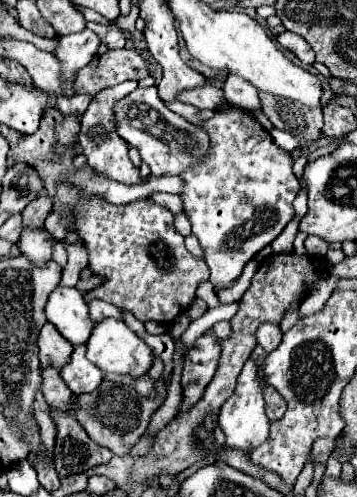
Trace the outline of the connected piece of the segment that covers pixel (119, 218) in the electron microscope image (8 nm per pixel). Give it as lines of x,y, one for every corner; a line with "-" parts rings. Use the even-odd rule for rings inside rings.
63,180
57,182
53,200
53,210
45,220
47,230
59,240
65,240
69,230
75,230
89,250
89,268
107,280
103,286
91,290
85,300
103,298
117,308
133,312
141,322
153,320
167,324
195,302
197,286
209,280
207,264
187,252
185,238
175,230
171,210
165,210
149,198
115,206
99,194
85,194
73,182
-
63,210
69,210
73,216
71,228
61,222

